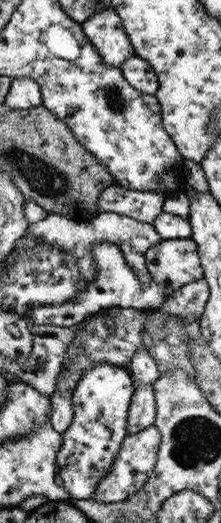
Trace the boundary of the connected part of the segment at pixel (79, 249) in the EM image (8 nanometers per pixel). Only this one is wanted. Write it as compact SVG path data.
M99 212L86 221L71 220L69 217L50 213L43 220L31 225L29 230L45 242L57 245L62 248L62 251L71 253L76 258L81 276L86 280L93 280L98 273L95 257L90 254L92 246L99 244L99 242L112 242L120 248L126 263L145 286L152 280L152 276L148 273L144 254L148 248L162 241L162 236L158 235L152 223L141 222L131 216L115 212Z

